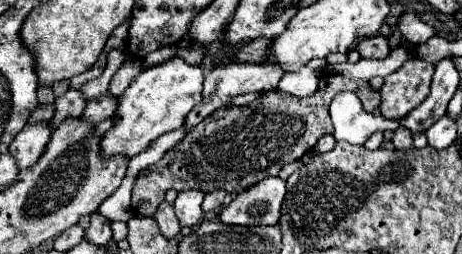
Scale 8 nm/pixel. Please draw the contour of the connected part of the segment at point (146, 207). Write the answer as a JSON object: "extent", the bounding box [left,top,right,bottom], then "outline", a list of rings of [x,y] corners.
{"extent":[132,74,380,216],"outline":[[[322,74],[318,90],[308,98],[298,98],[282,90],[270,90],[250,106],[222,108],[216,116],[210,116],[192,128],[184,140],[162,156],[162,160],[138,174],[132,190],[134,214],[154,216],[166,190],[170,188],[196,188],[202,192],[226,190],[230,194],[238,194],[268,176],[278,176],[284,164],[310,152],[320,136],[332,134],[328,106],[340,92],[354,92],[362,100],[366,112],[374,112],[380,104],[380,94],[372,90],[368,82],[350,80],[338,74]]]}

